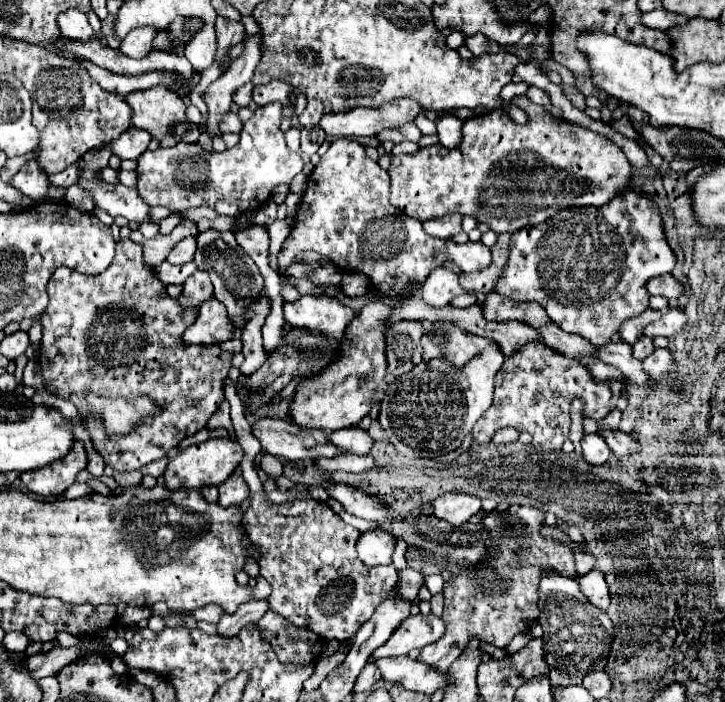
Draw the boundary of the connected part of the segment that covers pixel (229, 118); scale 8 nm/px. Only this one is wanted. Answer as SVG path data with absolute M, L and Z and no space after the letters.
M230 113L230 115L226 115L226 119L222 119L220 131L222 133L240 133L242 131L242 121L238 119L236 113Z

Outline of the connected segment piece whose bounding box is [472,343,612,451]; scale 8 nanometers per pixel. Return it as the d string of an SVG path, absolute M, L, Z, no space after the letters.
M528 343L508 361L504 361L502 371L496 373L494 381L494 403L474 425L472 435L478 443L492 441L492 435L502 427L514 427L518 431L528 431L534 437L534 447L542 451L560 449L568 437L570 427L570 401L574 397L584 397L584 415L596 421L608 415L608 401L612 397L610 385L596 381L590 367L576 359L562 357L550 347L534 347Z

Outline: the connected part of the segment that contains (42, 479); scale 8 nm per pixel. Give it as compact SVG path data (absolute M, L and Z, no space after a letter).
M74 441L74 447L62 463L50 463L42 471L26 471L20 475L22 483L30 493L48 497L64 493L78 477L78 473L86 467L86 451L80 441Z

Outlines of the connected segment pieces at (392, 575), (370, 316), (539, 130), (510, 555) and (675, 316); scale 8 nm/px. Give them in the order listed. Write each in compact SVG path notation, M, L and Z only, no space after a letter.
M224 379L224 397L230 403L230 415L236 431L236 439L244 449L240 471L250 487L250 507L246 509L242 523L250 541L262 551L258 561L260 575L272 585L272 595L266 599L270 609L294 623L306 627L328 641L348 641L370 619L374 607L382 603L386 591L394 587L398 571L394 567L366 567L356 555L356 543L360 531L346 525L342 517L330 509L328 503L306 499L288 501L282 505L268 503L266 491L254 469L254 457L260 455L258 441L250 435L250 423L244 417L242 401L236 393L234 381Z
M368 303L362 313L350 323L350 331L342 343L342 355L338 361L330 363L318 377L306 379L296 387L294 399L290 403L288 415L292 423L302 429L322 429L338 431L344 427L356 427L374 401L382 397L378 387L384 387L386 373L386 355L384 355L384 337L388 327L390 307L382 303Z
M526 95L514 97L514 105L520 105L528 115L526 125L518 125L502 109L494 109L484 115L474 115L462 125L462 143L454 149L448 149L440 143L422 147L412 155L392 157L388 173L392 175L390 183L390 203L406 213L412 219L428 221L438 219L450 213L460 213L474 217L478 223L486 223L492 231L514 233L526 225L538 225L550 219L556 211L568 207L594 205L602 207L618 191L630 183L630 163L626 155L604 135L578 127L566 119L552 117L544 107L530 103Z
M512 503L506 511L490 511L482 517L484 533L488 535L488 559L480 559L482 569L460 571L444 583L444 613L446 633L436 643L422 649L420 657L424 663L446 671L456 659L454 653L462 653L472 637L478 637L494 647L508 645L514 635L528 631L538 615L538 583L542 573L560 573L576 577L574 553L570 545L550 541L542 537L544 511L530 505Z
M668 309L656 323L650 323L642 331L642 337L658 337L658 335L670 337L670 335L676 335L678 331L682 331L684 325L686 325L684 311L680 311L680 309Z

